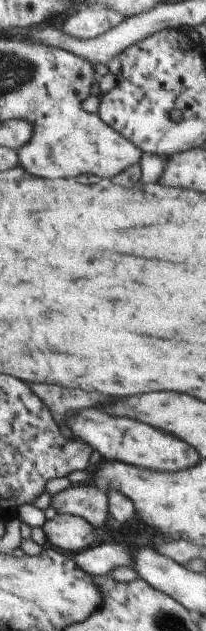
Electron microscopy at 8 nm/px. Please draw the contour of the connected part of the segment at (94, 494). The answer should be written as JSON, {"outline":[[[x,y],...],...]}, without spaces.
{"outline":[[[70,484],[64,490],[51,495],[49,506],[56,514],[64,512],[81,516],[94,528],[106,520],[107,496],[94,485]]]}

